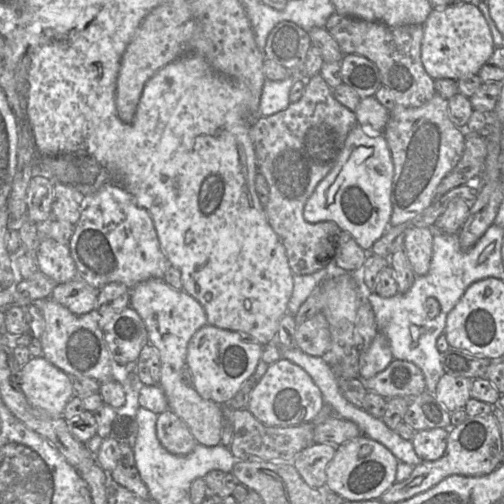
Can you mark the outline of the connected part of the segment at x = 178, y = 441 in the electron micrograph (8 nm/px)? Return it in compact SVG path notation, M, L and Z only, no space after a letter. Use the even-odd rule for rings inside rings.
M170 409L157 415L156 435L165 449L177 456L190 454L198 443L186 423Z

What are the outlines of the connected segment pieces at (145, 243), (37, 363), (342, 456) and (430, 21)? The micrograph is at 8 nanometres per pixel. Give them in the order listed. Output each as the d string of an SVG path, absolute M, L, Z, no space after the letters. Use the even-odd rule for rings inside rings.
M104 182L95 191L83 195L80 218L70 239L69 249L79 278L96 289L112 282L122 283L131 289L151 278L162 279L170 264L150 215L130 192L113 182Z
M32 357L20 369L20 388L30 405L53 418L63 417L67 402L75 395L71 377L44 357Z
M360 435L336 447L334 457L326 468L326 489L340 495L345 501L377 500L396 482L397 458L383 444Z
M456 3L443 8L433 8L423 24L421 61L432 79L450 78L455 81L477 75L495 49L490 28L475 3Z

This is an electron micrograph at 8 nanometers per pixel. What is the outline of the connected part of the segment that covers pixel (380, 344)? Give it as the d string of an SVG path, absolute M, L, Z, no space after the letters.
M377 332L366 352L359 356L359 377L369 379L383 371L393 360L386 336Z

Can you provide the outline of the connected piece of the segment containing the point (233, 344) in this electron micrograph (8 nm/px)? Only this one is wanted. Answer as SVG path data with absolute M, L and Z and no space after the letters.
M209 324L204 325L191 337L187 346L186 365L193 377L193 387L204 399L213 401L218 405L228 404L242 384L254 374L262 351L262 345L248 342L238 332L224 330Z

